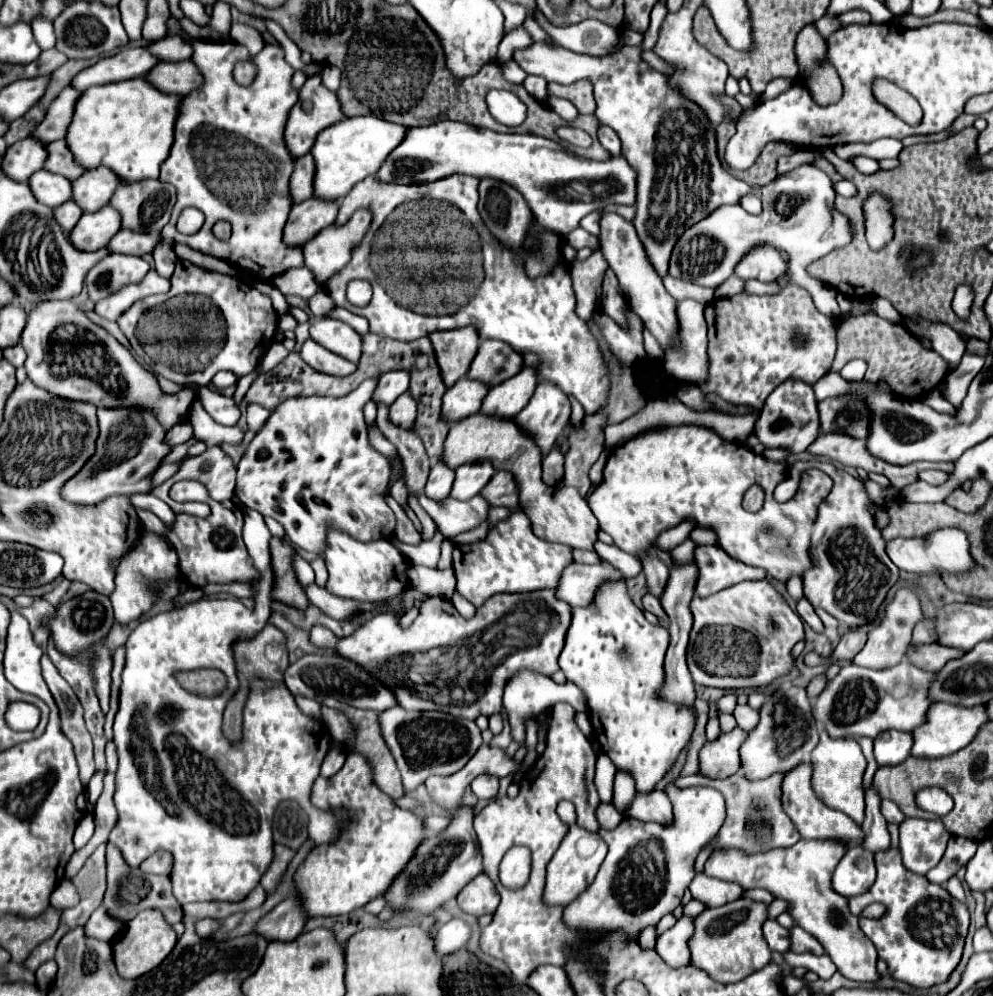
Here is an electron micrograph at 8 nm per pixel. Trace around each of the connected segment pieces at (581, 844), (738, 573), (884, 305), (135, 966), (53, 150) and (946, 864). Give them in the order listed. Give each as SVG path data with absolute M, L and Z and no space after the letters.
M571 826L547 866L543 902L547 906L567 906L569 902L573 902L581 892L587 890L587 886L591 886L601 862L605 860L605 854L607 854L607 846L597 834L591 834L579 826Z
M697 546L695 562L697 562L695 596L701 598L707 598L743 580L763 580L767 576L763 568L745 566L717 546Z
M873 298L871 302L873 302L871 306L875 306L875 314L879 314L879 316L883 316L883 318L891 320L891 322L901 322L901 314L893 308L893 304L891 304L889 300Z
M143 910L123 928L121 936L113 942L113 960L118 974L125 979L136 979L137 976L153 970L159 962L173 950L177 934L171 924L165 922L159 910Z
M57 140L45 146L49 150L49 158L45 158L45 166L43 170L51 170L53 174L61 174L65 178L69 178L71 182L75 178L79 178L85 170L81 166L77 166L73 162L73 156L65 144L65 140Z
M951 838L947 844L947 850L941 858L941 862L927 874L927 878L933 884L943 884L947 882L961 866L965 866L973 854L977 850L977 842L969 840L969 838Z

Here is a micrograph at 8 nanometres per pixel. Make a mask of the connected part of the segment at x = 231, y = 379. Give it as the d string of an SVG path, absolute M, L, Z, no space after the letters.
M227 370L225 372L219 372L217 376L213 376L213 384L217 388L225 388L225 386L233 386L237 382L237 376L235 374L229 374Z

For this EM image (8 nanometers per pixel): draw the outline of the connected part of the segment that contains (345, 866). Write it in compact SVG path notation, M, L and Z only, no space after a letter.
M349 754L345 766L335 776L319 776L311 790L311 804L323 810L345 808L349 820L343 824L337 840L313 846L293 876L295 894L305 898L309 918L339 916L363 908L389 888L423 840L421 818L397 808L387 794L373 786L371 768L361 754Z

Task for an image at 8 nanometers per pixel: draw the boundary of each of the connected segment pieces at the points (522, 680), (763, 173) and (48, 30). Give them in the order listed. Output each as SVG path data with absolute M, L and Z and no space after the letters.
M519 672L519 674L515 674L517 678L511 678L509 682L507 682L507 686L505 686L505 696L503 696L503 706L505 706L505 710L507 710L507 714L509 714L509 724L511 724L511 736L513 736L513 740L519 744L519 746L523 746L523 742L525 742L525 726L527 726L527 720L531 720L531 718L535 718L535 716L539 716L543 710L547 710L547 708L551 708L553 704L557 704L557 702L569 702L577 712L585 712L587 710L587 704L585 704L585 696L581 694L581 690L575 686L575 684L571 684L571 682L567 682L567 684L555 684L551 678L547 678L547 676L543 676L543 674L531 674L531 672Z
M771 142L763 148L761 156L749 170L729 170L735 178L745 180L751 186L763 186L769 184L777 174L775 174L775 162L781 154L789 154L789 144L781 142Z
M33 22L31 24L33 28L33 36L37 40L37 44L41 46L41 50L47 50L47 48L53 48L55 46L55 36L53 36L53 26L49 22Z

